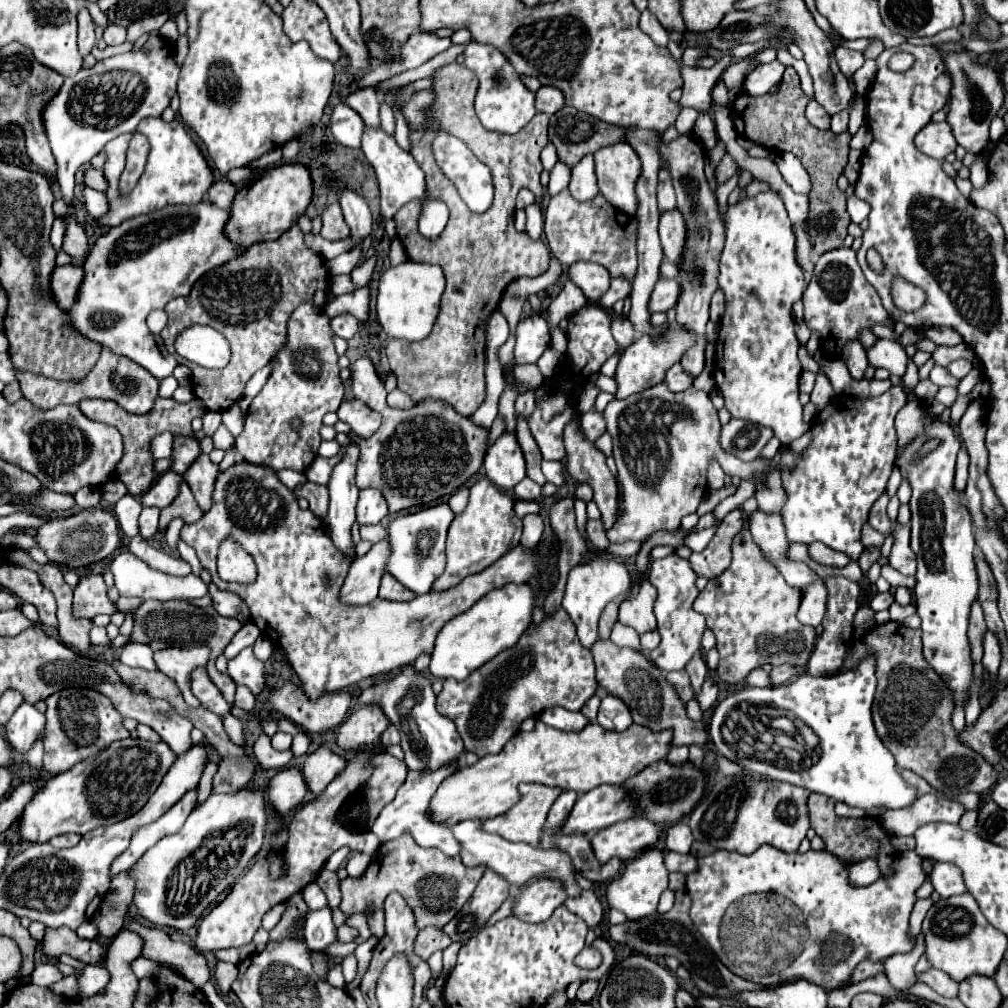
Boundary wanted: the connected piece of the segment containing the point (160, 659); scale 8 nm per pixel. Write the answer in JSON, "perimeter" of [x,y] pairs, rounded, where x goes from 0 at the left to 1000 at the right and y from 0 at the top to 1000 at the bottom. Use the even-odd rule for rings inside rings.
{"perimeter":[[[168,642],[168,644],[158,644],[152,648],[152,656],[156,664],[176,678],[188,701],[197,701],[195,691],[188,684],[188,668],[195,660],[203,660],[205,654],[207,654],[207,642],[193,642],[193,644]]]}

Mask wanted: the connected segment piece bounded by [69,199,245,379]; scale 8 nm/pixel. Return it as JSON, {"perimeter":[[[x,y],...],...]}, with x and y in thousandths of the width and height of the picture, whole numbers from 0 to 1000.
{"perimeter":[[[203,197],[195,203],[162,205],[148,213],[138,213],[128,219],[122,219],[120,223],[108,227],[94,239],[86,259],[82,261],[84,277],[78,287],[76,301],[68,307],[70,322],[88,336],[94,336],[100,342],[108,344],[116,352],[124,352],[130,358],[138,360],[156,376],[168,374],[176,364],[176,358],[166,348],[162,337],[146,326],[144,316],[152,307],[162,307],[170,297],[178,293],[186,295],[186,291],[189,291],[189,283],[197,275],[201,275],[201,271],[207,271],[209,267],[223,263],[225,259],[231,259],[233,255],[239,255],[243,251],[241,245],[235,245],[221,231],[227,215],[229,209],[217,207],[215,203],[209,203],[209,199]]]}

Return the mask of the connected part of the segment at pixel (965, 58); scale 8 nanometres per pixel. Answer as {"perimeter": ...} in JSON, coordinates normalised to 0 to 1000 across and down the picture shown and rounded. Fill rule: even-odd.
{"perimeter":[[[945,53],[945,55],[934,55],[939,70],[945,78],[943,88],[943,108],[939,114],[939,122],[945,126],[947,140],[959,148],[959,152],[975,152],[981,144],[981,124],[983,118],[989,114],[989,110],[995,104],[995,84],[991,84],[991,74],[981,64],[967,64],[965,55],[961,53]]]}

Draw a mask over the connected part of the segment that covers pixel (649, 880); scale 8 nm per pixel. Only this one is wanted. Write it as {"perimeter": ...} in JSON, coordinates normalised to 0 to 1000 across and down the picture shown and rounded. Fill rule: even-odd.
{"perimeter":[[[642,842],[636,850],[628,852],[620,858],[620,862],[614,866],[614,870],[602,874],[600,878],[600,894],[604,902],[612,902],[622,908],[624,914],[634,914],[638,910],[644,910],[652,906],[654,890],[662,882],[662,862],[658,858],[658,844],[656,842]]]}

